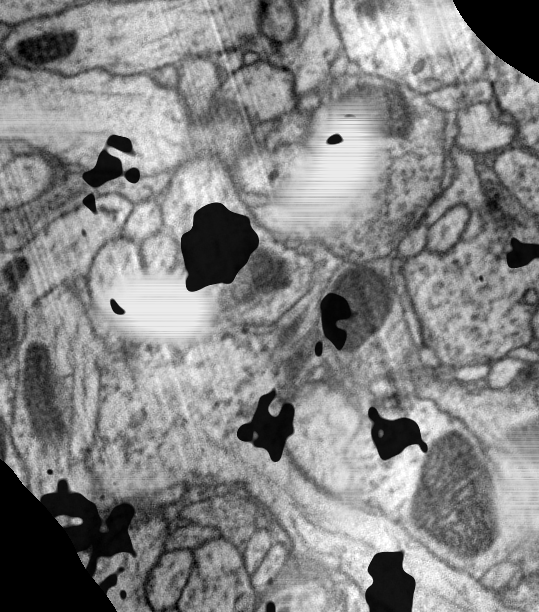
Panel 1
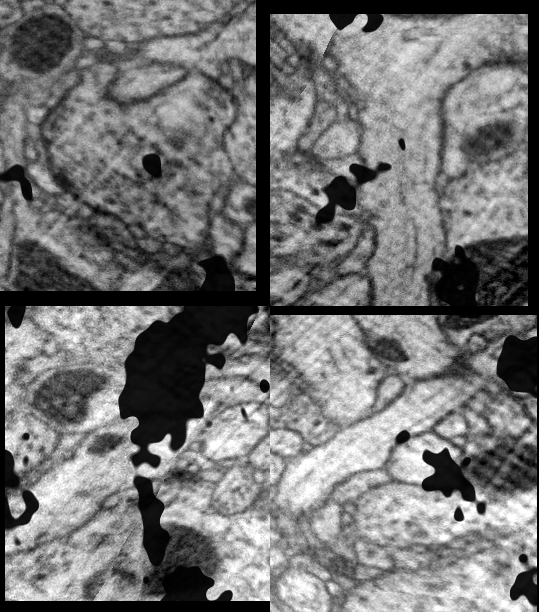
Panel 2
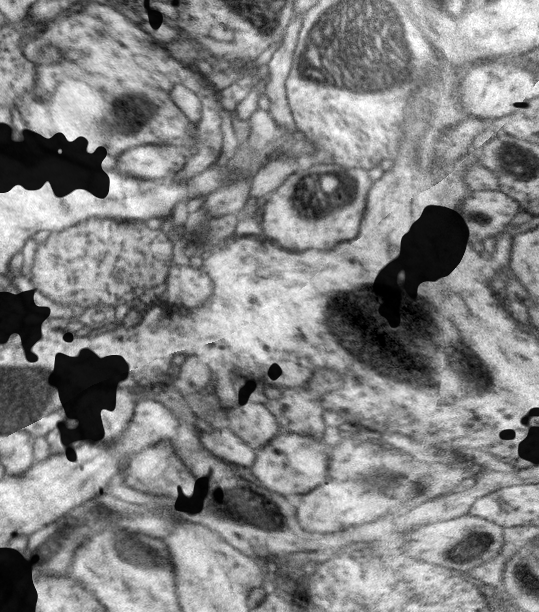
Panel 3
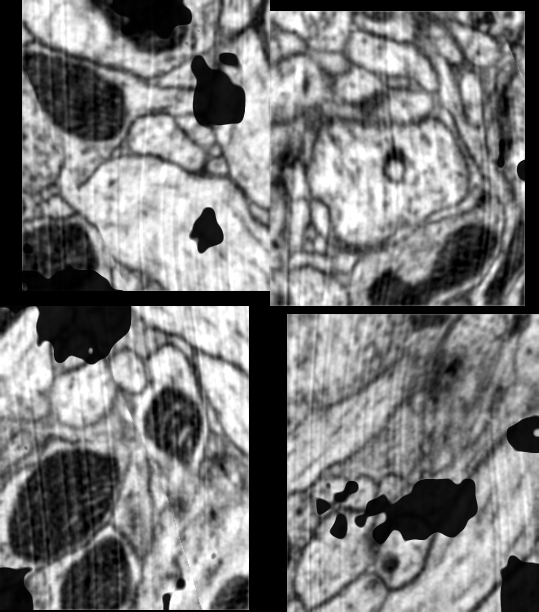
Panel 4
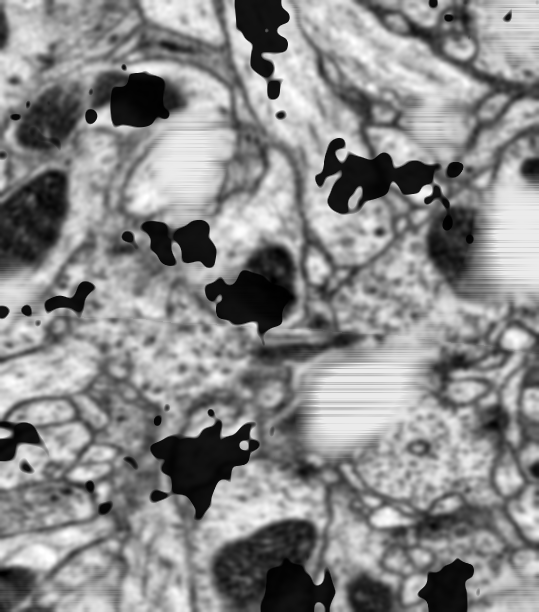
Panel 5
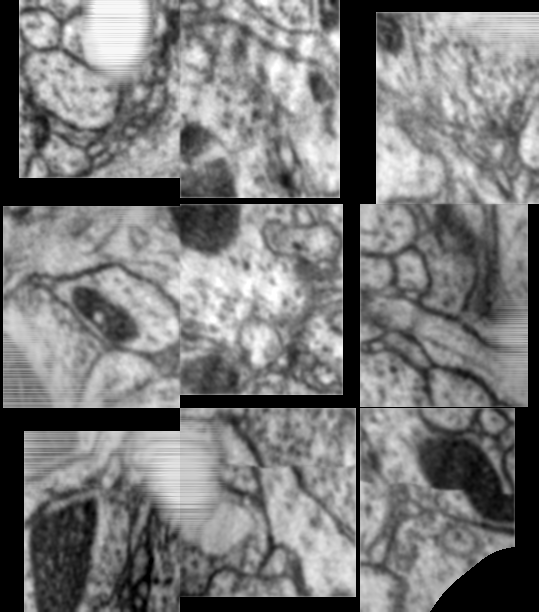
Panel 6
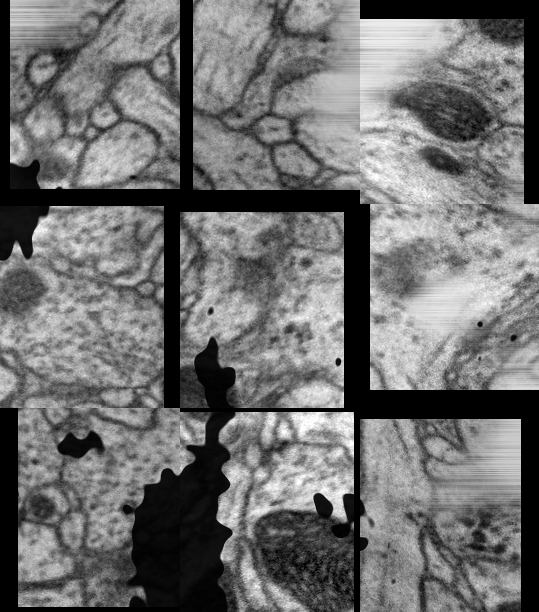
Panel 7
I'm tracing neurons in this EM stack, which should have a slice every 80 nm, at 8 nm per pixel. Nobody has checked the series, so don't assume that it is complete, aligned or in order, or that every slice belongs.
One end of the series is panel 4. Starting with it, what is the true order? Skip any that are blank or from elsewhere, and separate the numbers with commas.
4, 5, 1, 7, 2, 6, 3

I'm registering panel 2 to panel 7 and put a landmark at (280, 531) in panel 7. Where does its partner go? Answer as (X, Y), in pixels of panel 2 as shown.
(520, 255)

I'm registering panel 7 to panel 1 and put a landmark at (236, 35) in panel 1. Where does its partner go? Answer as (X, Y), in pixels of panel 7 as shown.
(86, 107)

